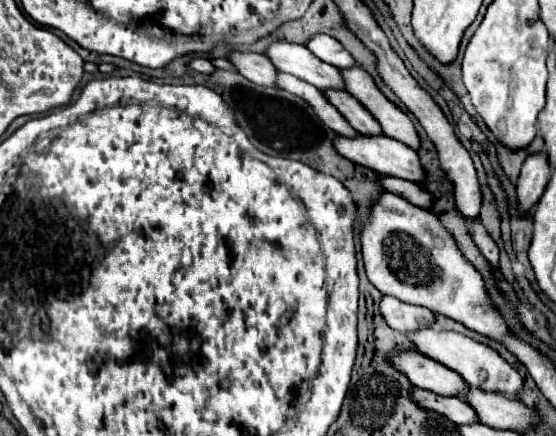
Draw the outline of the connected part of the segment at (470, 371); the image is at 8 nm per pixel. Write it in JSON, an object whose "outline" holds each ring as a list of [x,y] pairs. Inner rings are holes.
{"outline":[[[423,328],[407,334],[407,338],[415,344],[417,352],[423,356],[447,366],[449,370],[457,372],[469,386],[475,388],[485,388],[487,392],[511,392],[517,394],[523,388],[523,378],[515,368],[511,368],[493,348],[475,342],[459,332],[447,332],[447,330],[433,330],[433,328]]]}

